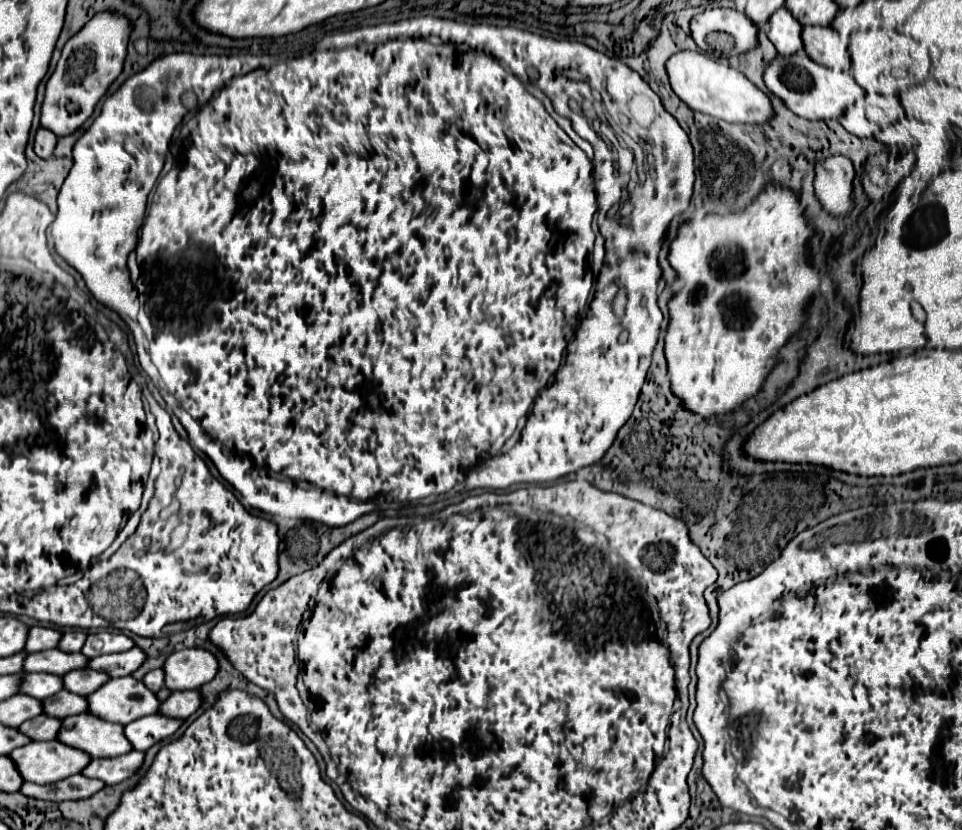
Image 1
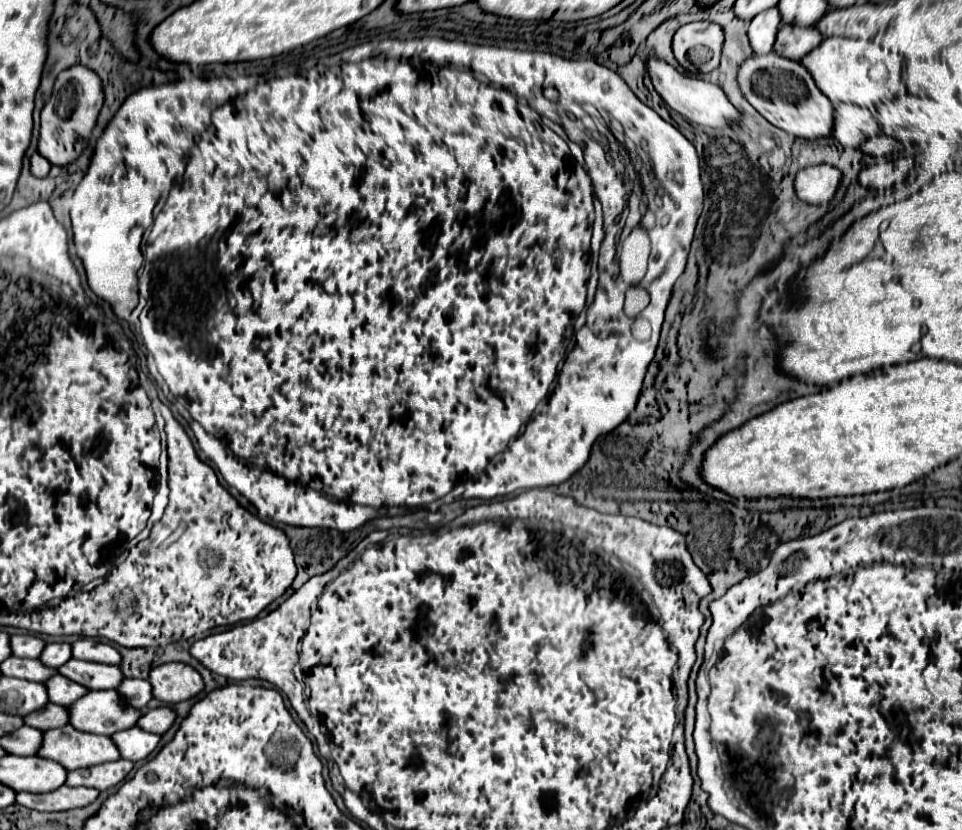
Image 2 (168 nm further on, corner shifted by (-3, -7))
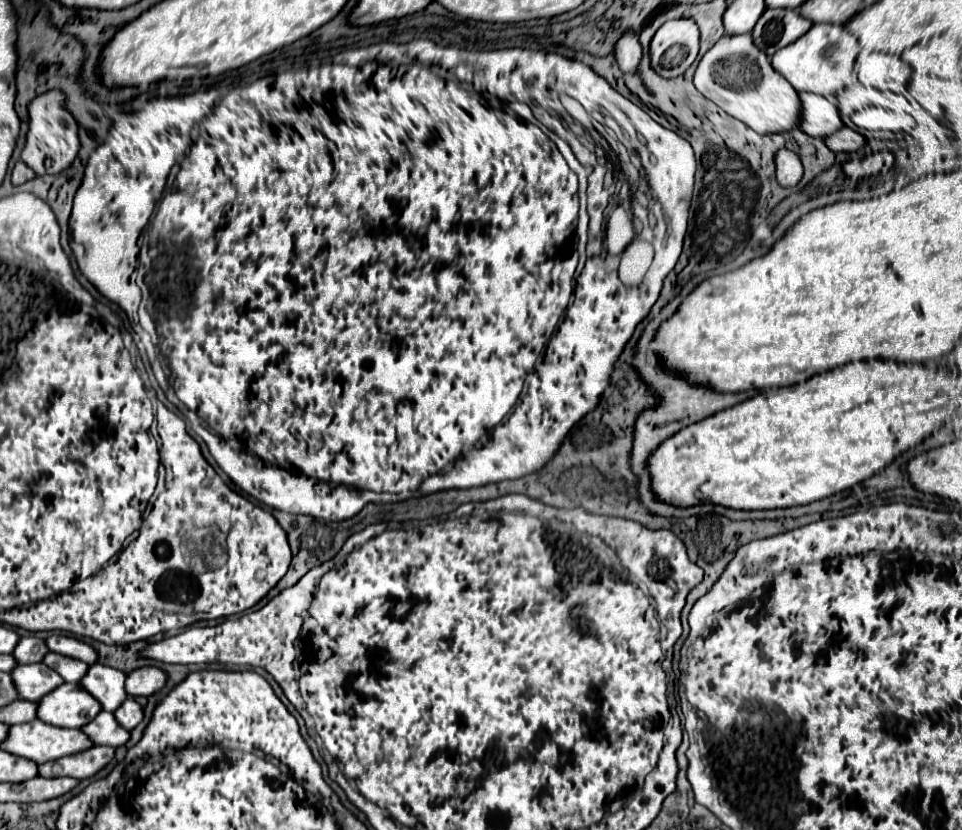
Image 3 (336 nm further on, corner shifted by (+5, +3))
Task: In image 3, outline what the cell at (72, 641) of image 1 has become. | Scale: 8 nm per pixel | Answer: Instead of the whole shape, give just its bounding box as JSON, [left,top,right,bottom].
[11,637,47,663]

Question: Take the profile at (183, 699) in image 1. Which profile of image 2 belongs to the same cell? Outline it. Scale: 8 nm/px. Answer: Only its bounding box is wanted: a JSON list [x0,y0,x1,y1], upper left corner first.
[139,707,177,735]

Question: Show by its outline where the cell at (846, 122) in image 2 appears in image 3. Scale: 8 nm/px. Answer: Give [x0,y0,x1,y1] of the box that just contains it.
[797,93,843,137]

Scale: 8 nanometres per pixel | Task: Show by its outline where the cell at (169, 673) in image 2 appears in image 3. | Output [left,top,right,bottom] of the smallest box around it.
[125,667,167,697]

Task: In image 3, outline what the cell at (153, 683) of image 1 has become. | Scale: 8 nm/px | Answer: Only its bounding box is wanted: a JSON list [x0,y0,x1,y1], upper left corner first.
[79,663,127,711]

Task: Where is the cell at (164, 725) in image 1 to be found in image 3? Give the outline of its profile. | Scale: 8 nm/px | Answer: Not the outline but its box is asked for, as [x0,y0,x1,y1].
[83,711,129,747]

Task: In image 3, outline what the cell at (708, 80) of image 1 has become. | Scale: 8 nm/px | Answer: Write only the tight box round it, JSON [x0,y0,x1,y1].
[613,31,641,73]

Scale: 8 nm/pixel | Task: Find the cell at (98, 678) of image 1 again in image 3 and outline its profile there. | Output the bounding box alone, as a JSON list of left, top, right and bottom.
[11,663,63,703]

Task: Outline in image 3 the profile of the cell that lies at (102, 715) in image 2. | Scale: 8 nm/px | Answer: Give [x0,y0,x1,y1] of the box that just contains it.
[37,683,101,729]

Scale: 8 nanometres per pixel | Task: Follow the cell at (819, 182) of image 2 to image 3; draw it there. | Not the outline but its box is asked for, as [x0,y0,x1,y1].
[775,149,803,187]

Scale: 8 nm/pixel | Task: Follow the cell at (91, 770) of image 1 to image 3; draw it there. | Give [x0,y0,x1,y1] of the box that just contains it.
[39,745,115,779]

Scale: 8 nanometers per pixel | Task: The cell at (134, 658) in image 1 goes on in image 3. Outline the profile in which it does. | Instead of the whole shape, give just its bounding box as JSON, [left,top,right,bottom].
[43,653,87,683]

